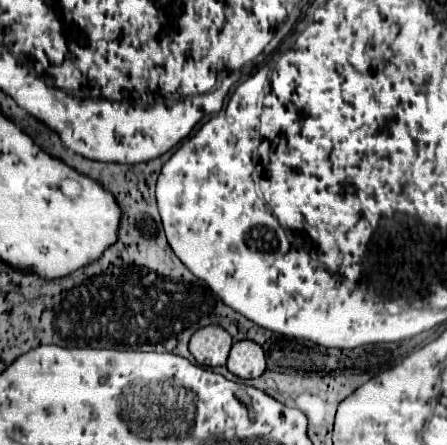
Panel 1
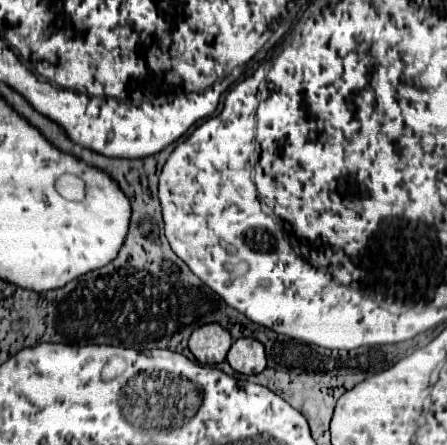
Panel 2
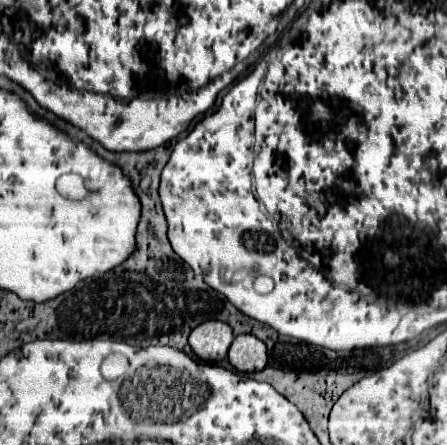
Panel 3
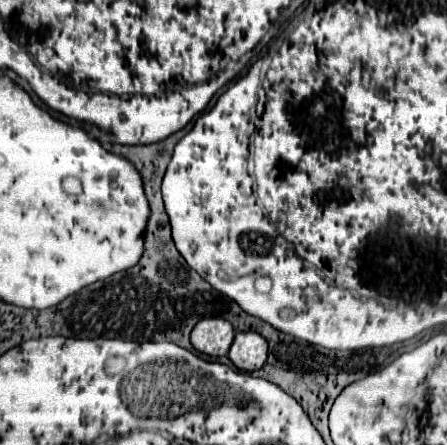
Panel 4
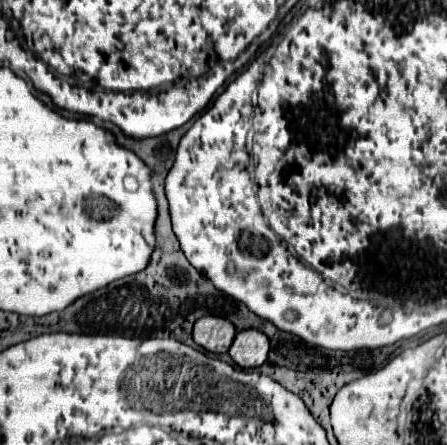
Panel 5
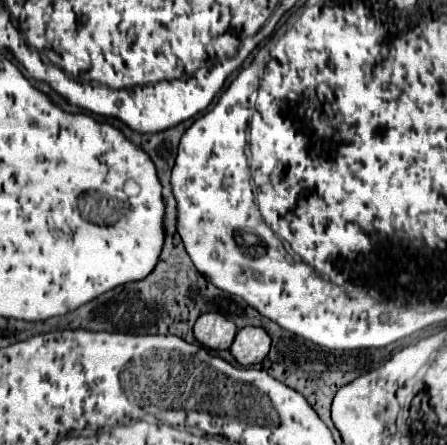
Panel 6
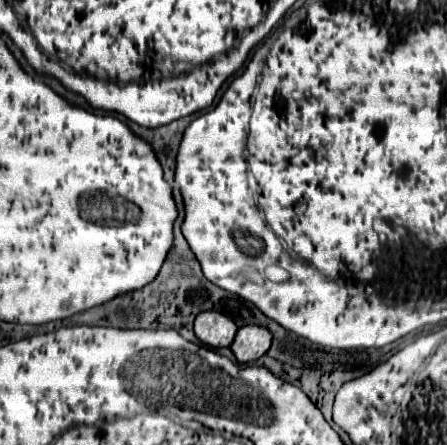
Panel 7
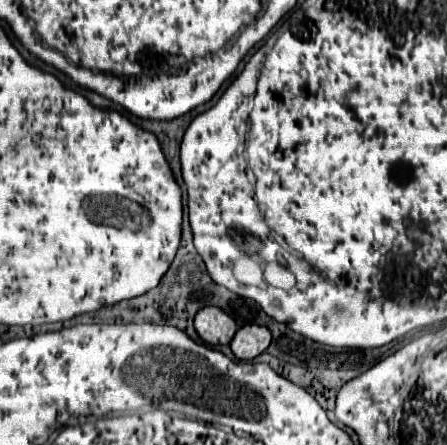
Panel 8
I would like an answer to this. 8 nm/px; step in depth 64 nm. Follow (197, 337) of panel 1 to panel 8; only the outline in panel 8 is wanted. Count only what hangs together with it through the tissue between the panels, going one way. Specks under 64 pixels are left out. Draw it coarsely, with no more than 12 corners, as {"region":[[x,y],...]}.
{"region":[[216,306],[194,318],[198,336],[210,346],[230,344],[236,322]]}

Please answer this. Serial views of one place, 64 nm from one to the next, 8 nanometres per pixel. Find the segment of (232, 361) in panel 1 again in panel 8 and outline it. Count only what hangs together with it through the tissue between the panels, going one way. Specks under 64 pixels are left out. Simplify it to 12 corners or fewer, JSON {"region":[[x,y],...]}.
{"region":[[248,324],[230,348],[238,360],[252,360],[270,346],[268,328]]}

